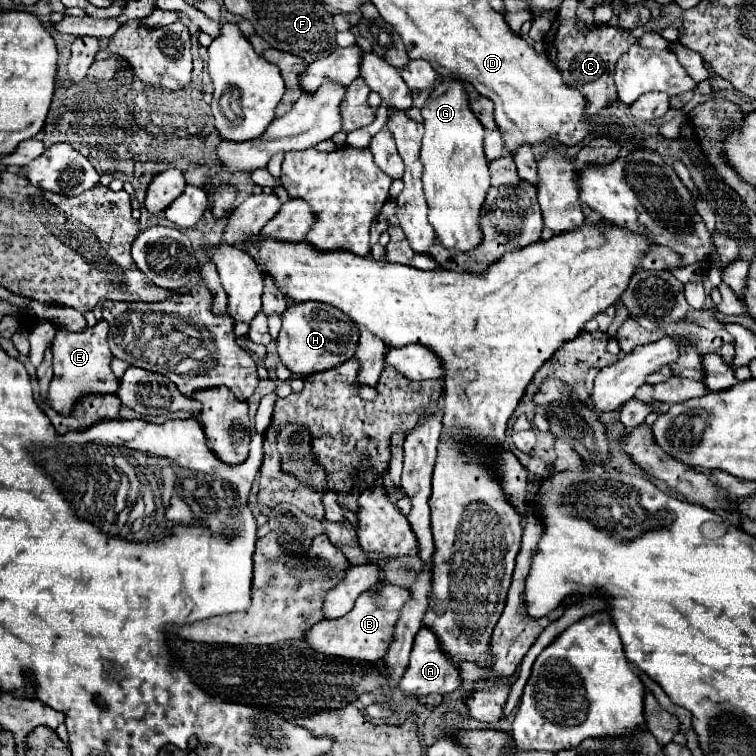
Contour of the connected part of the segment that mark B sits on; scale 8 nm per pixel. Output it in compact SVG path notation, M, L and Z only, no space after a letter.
M383 582L381 588L377 590L365 590L345 616L335 620L325 618L319 624L315 624L307 634L307 642L311 648L325 652L329 656L367 660L367 662L383 660L383 656L389 650L389 644L393 642L393 632L399 620L399 612L409 600L411 600L411 592L407 588Z

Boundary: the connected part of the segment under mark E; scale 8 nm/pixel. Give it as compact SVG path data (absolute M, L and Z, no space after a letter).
M99 320L95 326L87 326L83 332L69 332L65 328L59 328L53 340L53 382L49 386L47 400L57 412L71 412L75 400L79 396L95 392L95 394L109 394L115 392L119 380L111 372L111 350L107 344L107 332L109 324L105 320Z

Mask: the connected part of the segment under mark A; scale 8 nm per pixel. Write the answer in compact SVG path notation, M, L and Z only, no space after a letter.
M423 626L415 636L415 642L411 648L411 660L409 660L409 666L401 678L401 690L407 696L423 696L423 694L433 694L433 692L435 694L449 694L449 692L457 690L459 684L461 684L461 678L459 678L457 666L451 662L447 652L443 652L435 632Z

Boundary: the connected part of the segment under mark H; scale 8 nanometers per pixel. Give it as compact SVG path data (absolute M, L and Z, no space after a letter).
M299 302L291 304L283 312L283 326L277 338L277 350L281 362L295 374L311 374L333 368L347 362L355 354L355 344L359 340L359 328L349 316L343 316L337 308L323 302Z

